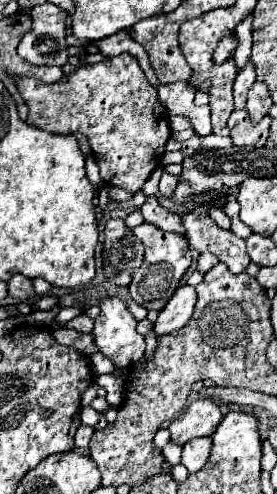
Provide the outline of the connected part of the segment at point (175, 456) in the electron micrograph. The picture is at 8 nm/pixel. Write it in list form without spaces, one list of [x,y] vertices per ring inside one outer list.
[[[169,442],[169,444],[163,448],[163,454],[165,454],[167,462],[169,462],[171,466],[175,466],[175,464],[179,464],[179,460],[181,460],[181,446]]]

